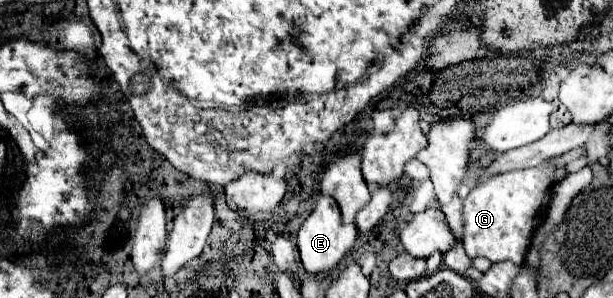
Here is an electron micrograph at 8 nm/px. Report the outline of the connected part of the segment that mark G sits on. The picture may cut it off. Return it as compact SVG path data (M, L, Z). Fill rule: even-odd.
M543 162L541 166L535 166L535 168L511 170L511 172L505 172L505 174L497 174L489 180L477 184L469 192L469 196L463 200L463 248L465 248L467 256L469 258L485 256L493 264L505 262L505 260L513 262L515 266L523 264L525 256L527 256L527 250L531 246L533 232L543 222L541 208L543 208L543 202L549 204L551 188L553 188L553 164L551 162Z

